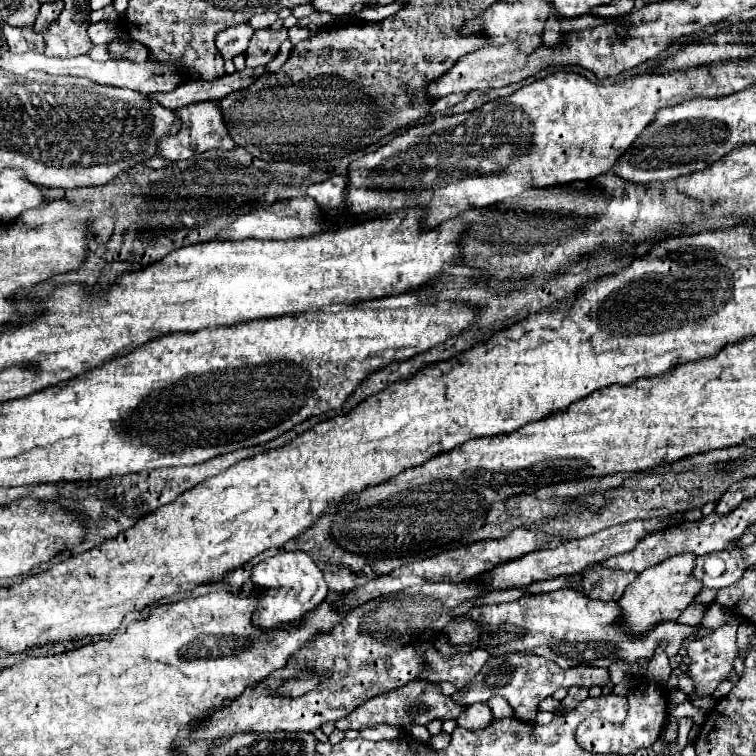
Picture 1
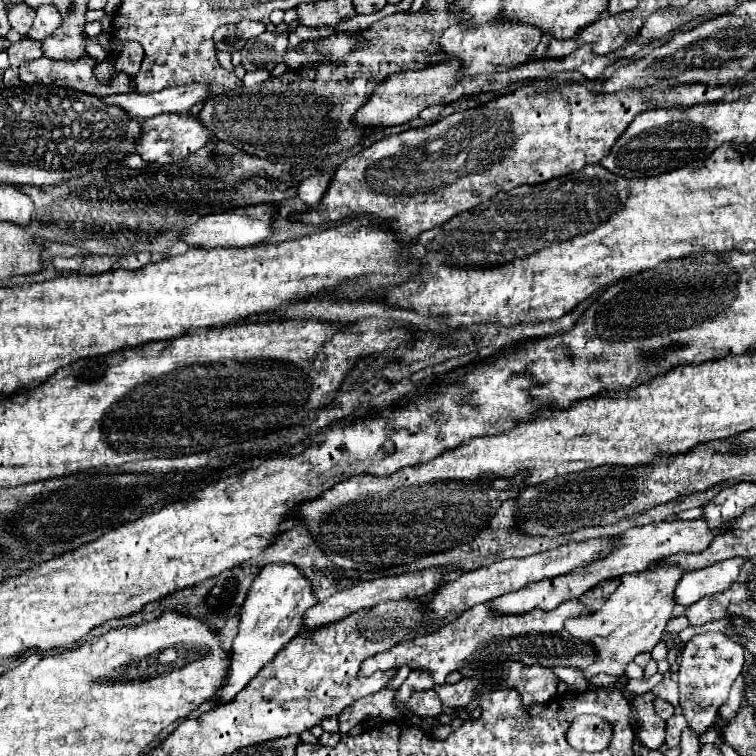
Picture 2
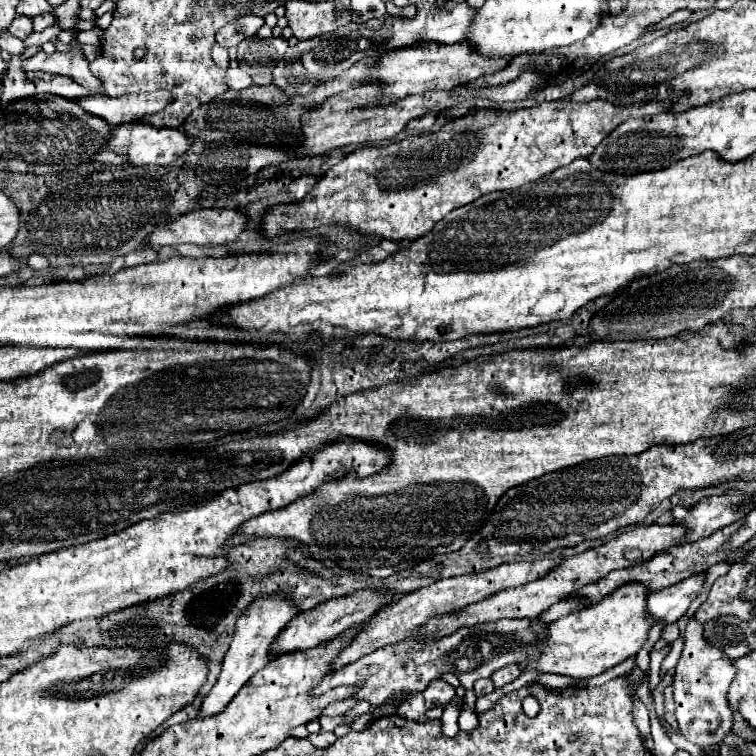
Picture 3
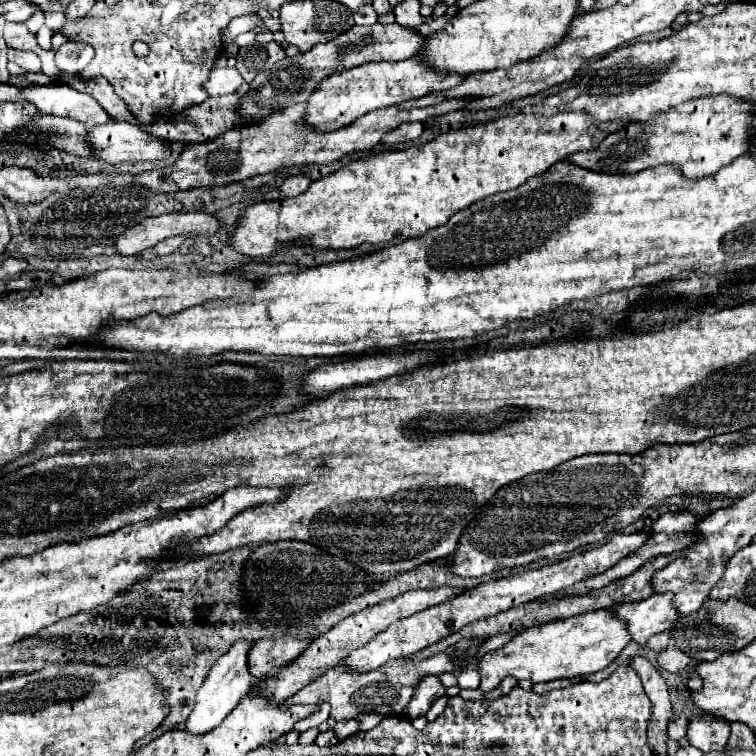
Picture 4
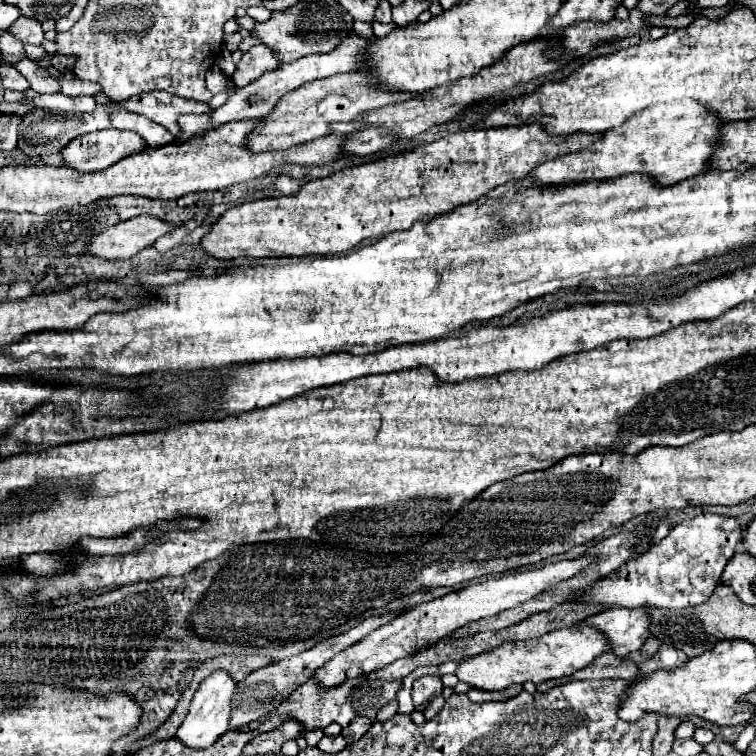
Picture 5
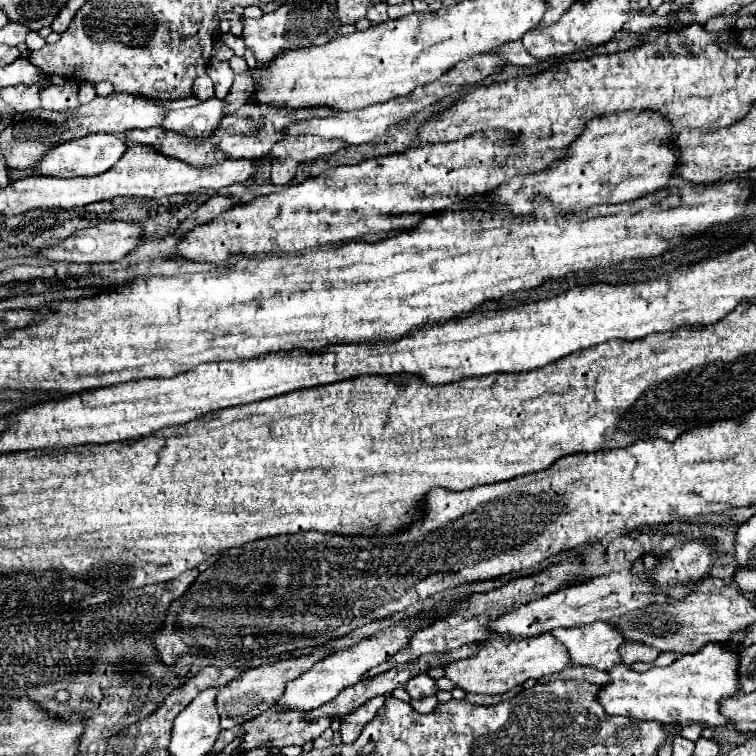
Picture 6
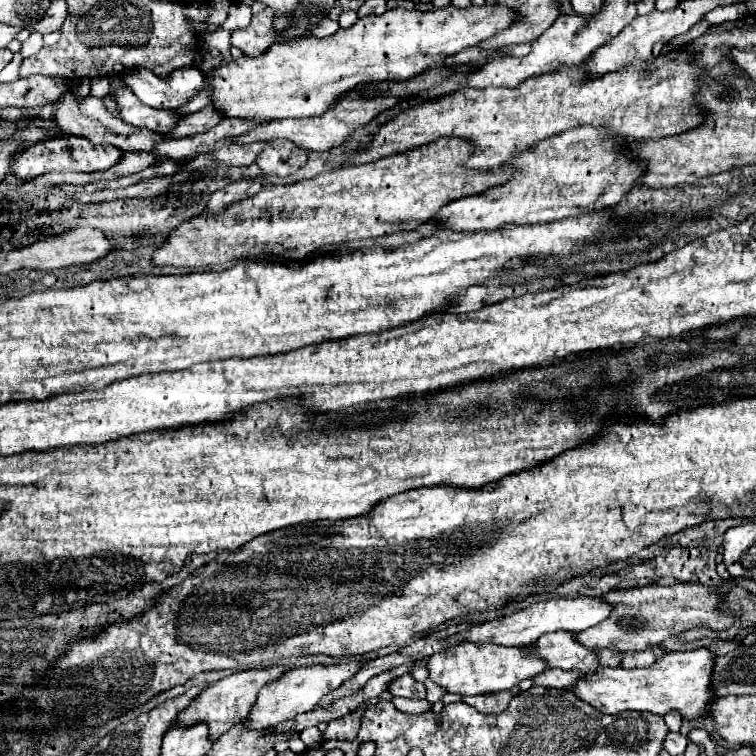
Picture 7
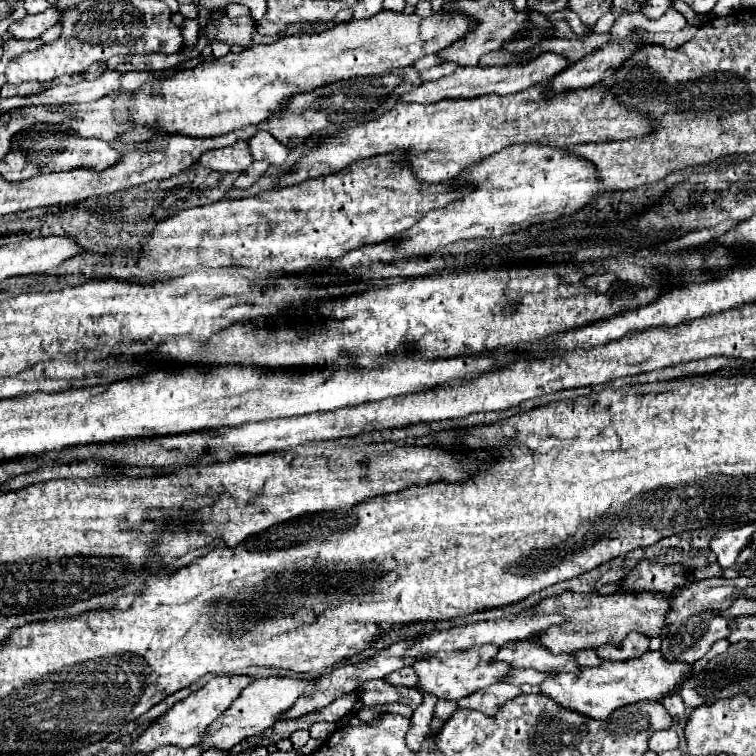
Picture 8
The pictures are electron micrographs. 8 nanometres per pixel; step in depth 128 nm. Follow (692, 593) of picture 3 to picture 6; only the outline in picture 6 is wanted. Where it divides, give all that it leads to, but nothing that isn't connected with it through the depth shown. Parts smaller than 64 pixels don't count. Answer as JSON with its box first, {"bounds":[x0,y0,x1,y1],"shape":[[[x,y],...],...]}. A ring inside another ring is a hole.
{"bounds":[552,620,626,672],"shape":[[[598,620],[594,624],[574,628],[554,628],[552,634],[566,644],[572,662],[578,666],[594,666],[608,672],[622,664],[618,648],[626,644],[626,638],[612,622]]]}

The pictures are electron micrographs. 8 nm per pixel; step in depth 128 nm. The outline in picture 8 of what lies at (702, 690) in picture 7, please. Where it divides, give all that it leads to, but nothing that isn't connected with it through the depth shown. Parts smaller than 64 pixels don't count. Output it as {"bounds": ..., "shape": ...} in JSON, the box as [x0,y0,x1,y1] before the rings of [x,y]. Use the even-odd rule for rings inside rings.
{"bounds":[540,652,692,720],"shape":[[[646,652],[632,662],[604,662],[602,666],[582,668],[580,674],[554,674],[546,678],[540,692],[554,698],[560,706],[568,706],[594,720],[606,720],[614,710],[642,700],[662,702],[662,698],[680,692],[682,684],[692,676],[692,664],[670,662],[660,652]]]}

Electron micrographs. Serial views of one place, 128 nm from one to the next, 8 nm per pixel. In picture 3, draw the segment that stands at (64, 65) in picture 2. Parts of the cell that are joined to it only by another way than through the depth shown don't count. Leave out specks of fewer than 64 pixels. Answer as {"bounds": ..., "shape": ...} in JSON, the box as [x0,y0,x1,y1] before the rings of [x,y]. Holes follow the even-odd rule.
{"bounds":[32,72,88,98],"shape":[[[34,72],[32,82],[34,82],[38,94],[54,94],[54,96],[66,96],[66,98],[88,96],[88,88],[82,88],[74,80],[70,80],[66,76],[58,76],[58,74]]]}

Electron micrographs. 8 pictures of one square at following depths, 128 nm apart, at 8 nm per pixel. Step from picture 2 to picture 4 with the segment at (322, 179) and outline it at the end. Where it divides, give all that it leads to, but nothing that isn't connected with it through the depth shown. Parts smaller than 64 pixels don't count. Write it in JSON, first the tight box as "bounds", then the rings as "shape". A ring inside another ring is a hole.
{"bounds":[279,174,311,198],"shape":[[[304,174],[289,176],[281,183],[279,190],[284,196],[294,198],[294,196],[305,192],[310,186],[310,183],[311,179]]]}

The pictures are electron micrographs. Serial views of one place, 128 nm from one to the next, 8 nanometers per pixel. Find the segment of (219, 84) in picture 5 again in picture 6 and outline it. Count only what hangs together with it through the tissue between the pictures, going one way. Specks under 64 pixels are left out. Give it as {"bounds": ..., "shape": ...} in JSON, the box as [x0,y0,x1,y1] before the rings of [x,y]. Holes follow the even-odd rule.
{"bounds":[194,76,214,100],"shape":[[[198,76],[194,84],[194,96],[198,96],[200,100],[214,98],[214,82],[210,80],[210,76]]]}

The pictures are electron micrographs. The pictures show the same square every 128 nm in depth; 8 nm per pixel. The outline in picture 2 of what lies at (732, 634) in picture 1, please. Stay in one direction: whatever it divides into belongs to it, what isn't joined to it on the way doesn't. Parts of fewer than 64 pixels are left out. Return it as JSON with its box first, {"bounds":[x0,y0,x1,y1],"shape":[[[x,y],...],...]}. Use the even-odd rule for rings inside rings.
{"bounds":[678,632,744,734],"shape":[[[720,632],[692,636],[690,642],[684,646],[682,664],[678,670],[680,704],[684,710],[684,718],[688,720],[688,726],[694,732],[704,734],[706,730],[712,728],[718,708],[726,702],[730,686],[742,672],[742,666],[744,666],[744,648]]]}

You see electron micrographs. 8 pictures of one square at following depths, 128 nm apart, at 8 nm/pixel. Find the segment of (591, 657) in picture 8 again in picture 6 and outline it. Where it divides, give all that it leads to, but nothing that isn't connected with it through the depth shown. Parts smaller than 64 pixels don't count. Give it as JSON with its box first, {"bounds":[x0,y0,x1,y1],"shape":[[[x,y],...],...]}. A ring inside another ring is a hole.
{"bounds":[622,642,658,664],"shape":[[[626,642],[626,648],[622,648],[622,658],[624,664],[632,662],[654,662],[658,658],[658,650],[648,646],[648,644],[636,644],[636,642]]]}

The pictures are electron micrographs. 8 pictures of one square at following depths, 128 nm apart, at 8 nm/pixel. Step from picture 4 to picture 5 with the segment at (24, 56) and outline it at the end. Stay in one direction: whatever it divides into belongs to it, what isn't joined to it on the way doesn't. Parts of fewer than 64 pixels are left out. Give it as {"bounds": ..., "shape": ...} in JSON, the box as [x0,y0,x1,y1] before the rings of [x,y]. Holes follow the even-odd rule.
{"bounds":[16,58,60,94],"shape":[[[24,58],[22,62],[16,64],[16,68],[28,78],[30,88],[34,88],[36,92],[46,92],[46,94],[60,92],[58,82],[54,82],[54,78],[48,74],[48,70],[42,68],[42,66],[38,66],[34,60]]]}

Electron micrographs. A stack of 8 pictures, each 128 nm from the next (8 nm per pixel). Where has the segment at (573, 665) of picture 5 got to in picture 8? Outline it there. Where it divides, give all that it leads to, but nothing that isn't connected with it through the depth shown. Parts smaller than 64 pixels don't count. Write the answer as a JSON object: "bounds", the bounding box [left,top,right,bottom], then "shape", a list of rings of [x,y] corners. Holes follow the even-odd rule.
{"bounds":[414,644,512,700],"shape":[[[486,644],[486,646],[476,646],[468,650],[454,650],[454,652],[440,652],[430,658],[422,658],[414,662],[414,670],[418,674],[418,688],[422,692],[436,694],[438,698],[446,700],[460,700],[464,696],[470,696],[490,684],[496,684],[498,680],[506,678],[512,670],[510,664],[494,660],[496,656],[496,646]]]}

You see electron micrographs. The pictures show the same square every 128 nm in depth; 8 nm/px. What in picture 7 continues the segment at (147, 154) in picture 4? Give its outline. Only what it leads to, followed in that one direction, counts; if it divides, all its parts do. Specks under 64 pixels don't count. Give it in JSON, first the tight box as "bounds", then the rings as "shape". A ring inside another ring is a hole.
{"bounds":[12,136,122,180],"shape":[[[60,136],[60,138],[50,138],[50,140],[42,140],[32,144],[30,148],[24,150],[24,154],[20,154],[14,164],[12,164],[12,174],[24,178],[24,180],[32,180],[36,176],[42,176],[46,172],[52,170],[70,170],[70,172],[98,172],[98,170],[108,170],[110,166],[114,166],[122,156],[122,150],[118,150],[116,146],[110,144],[92,144],[88,138],[82,136]]]}

